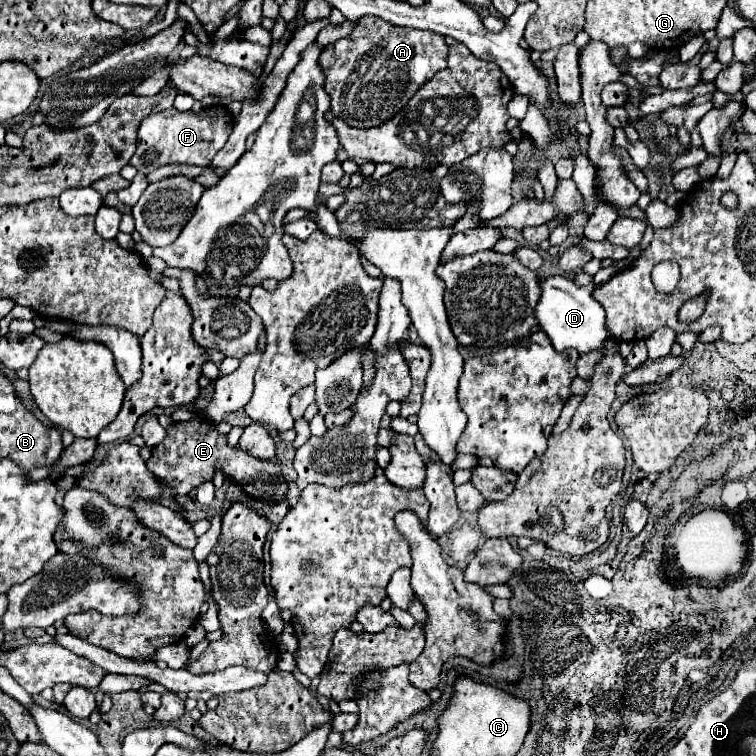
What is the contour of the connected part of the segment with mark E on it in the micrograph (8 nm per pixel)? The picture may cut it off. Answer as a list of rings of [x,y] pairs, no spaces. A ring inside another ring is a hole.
[[[196,415],[190,421],[170,423],[166,431],[168,431],[166,439],[152,449],[152,457],[146,461],[146,465],[154,475],[158,475],[162,481],[168,483],[168,487],[176,489],[178,493],[188,495],[200,483],[212,481],[214,473],[220,469],[228,479],[240,485],[240,489],[246,495],[254,499],[278,503],[286,497],[288,481],[284,479],[284,473],[280,471],[276,461],[256,459],[248,455],[246,451],[242,451],[238,445],[230,447],[226,441],[226,435],[218,433],[216,425],[210,419]]]

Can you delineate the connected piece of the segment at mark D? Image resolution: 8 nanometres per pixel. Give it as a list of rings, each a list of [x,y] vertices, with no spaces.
[[[614,265],[600,269],[594,275],[592,283],[590,285],[584,285],[584,287],[578,287],[572,279],[562,277],[562,275],[548,277],[546,281],[540,283],[542,297],[540,297],[540,303],[536,305],[534,317],[538,319],[542,331],[546,331],[546,335],[550,337],[552,347],[556,351],[576,349],[580,355],[584,355],[584,353],[602,349],[604,343],[610,339],[610,333],[606,329],[606,313],[604,313],[604,307],[592,297],[592,291],[600,283],[606,283],[612,275],[614,275]]]

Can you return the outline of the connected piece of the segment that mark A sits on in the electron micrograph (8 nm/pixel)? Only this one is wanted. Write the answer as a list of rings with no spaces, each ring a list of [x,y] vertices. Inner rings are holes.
[[[362,17],[348,37],[324,47],[320,67],[326,75],[324,91],[332,99],[332,113],[350,127],[378,127],[392,119],[414,93],[446,67],[448,45],[442,35],[396,27],[380,17]]]

